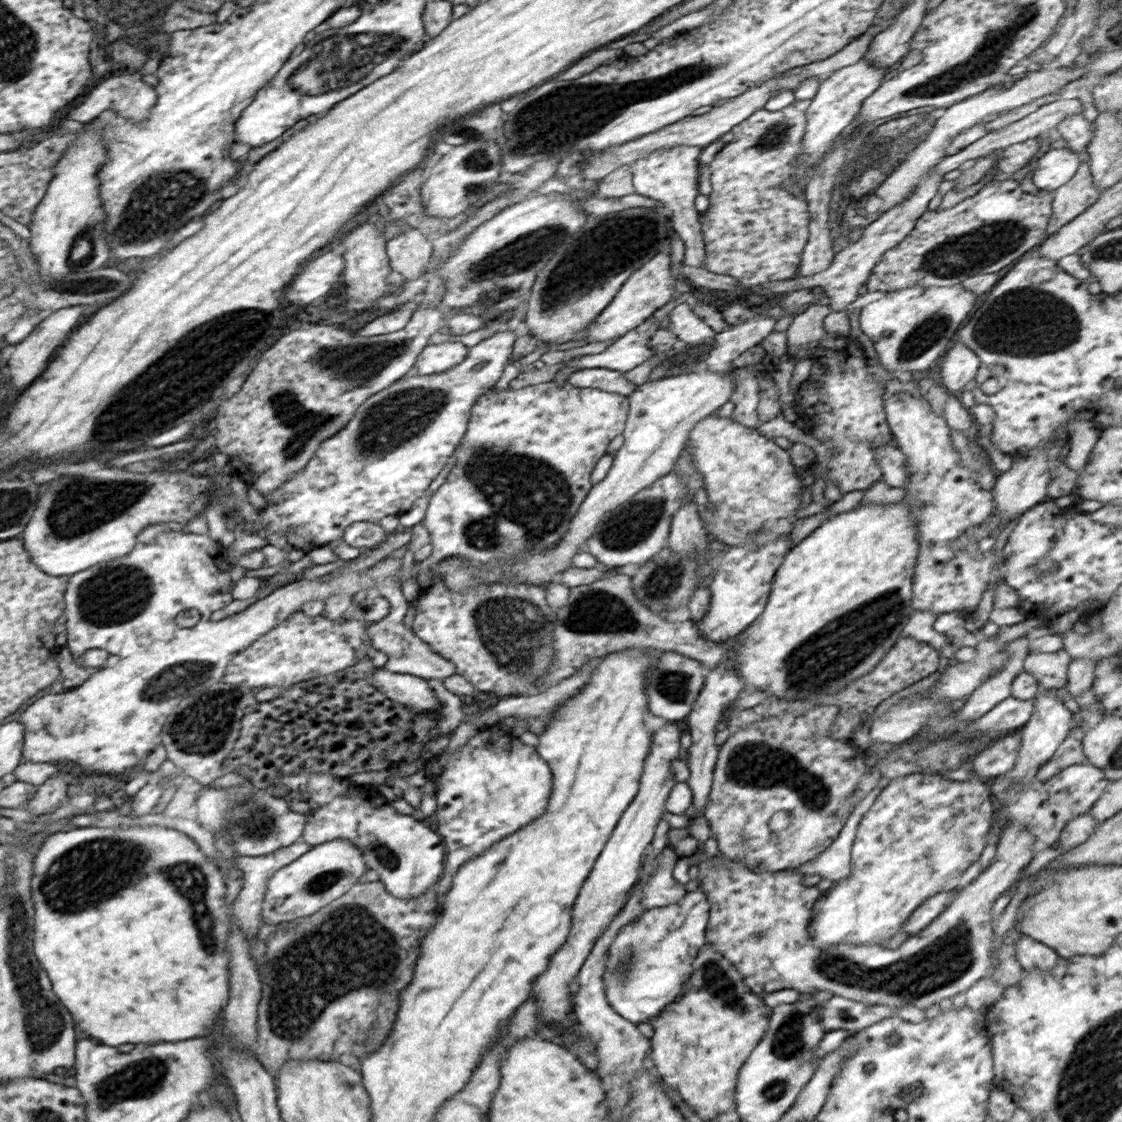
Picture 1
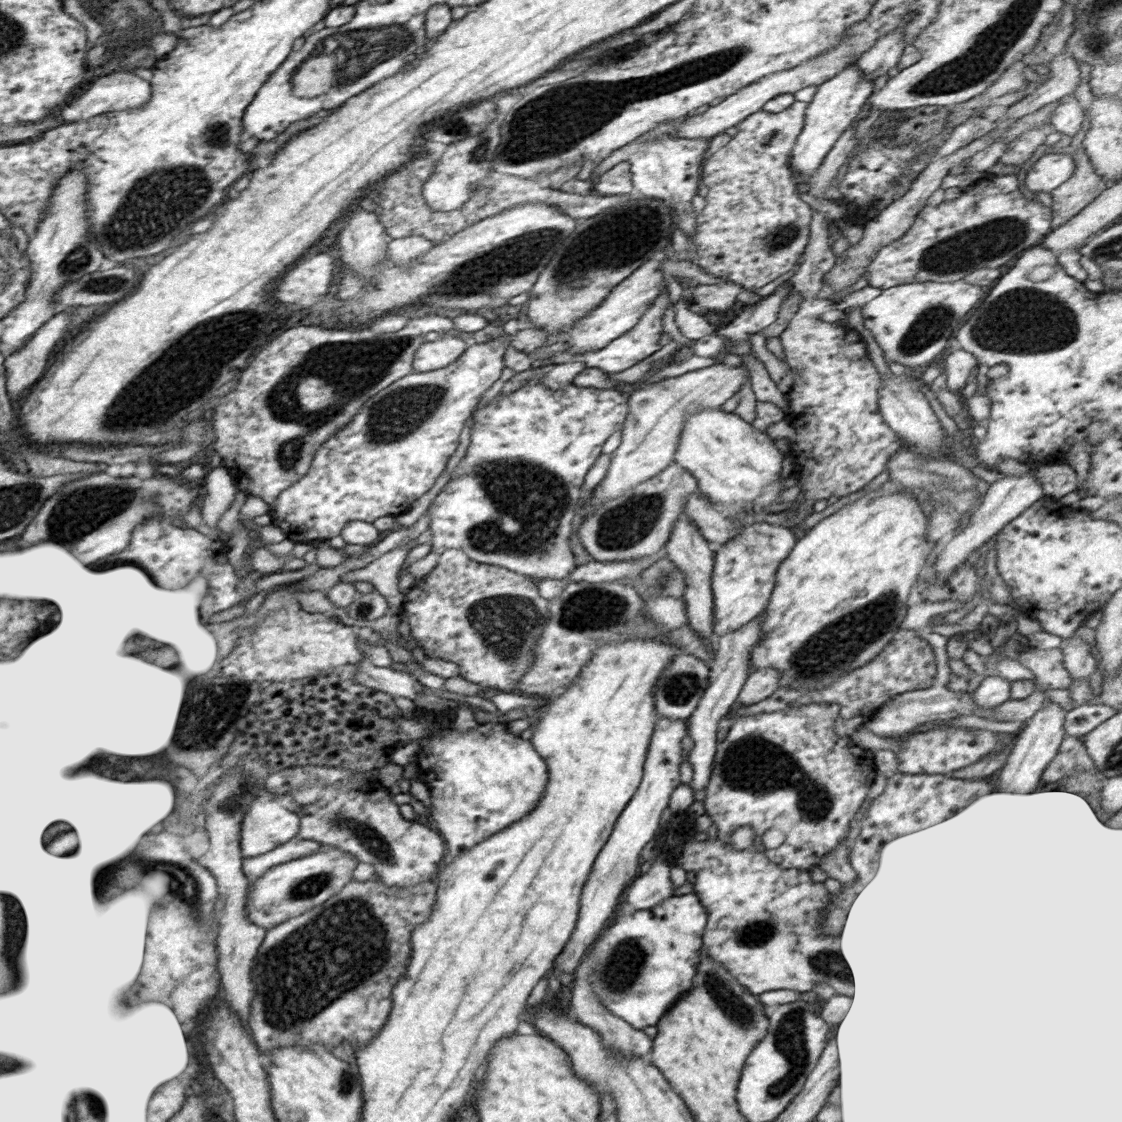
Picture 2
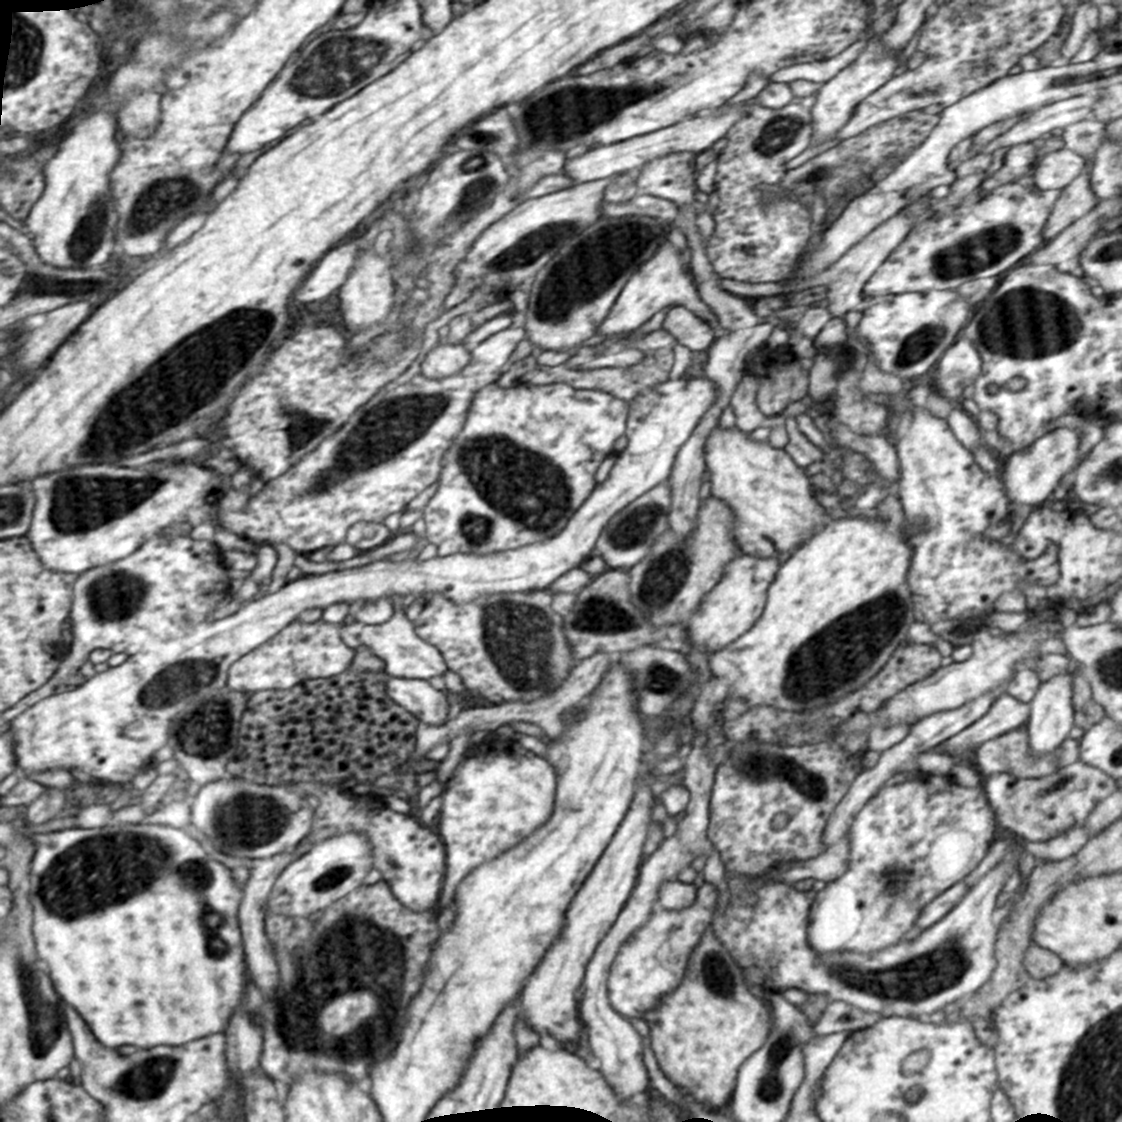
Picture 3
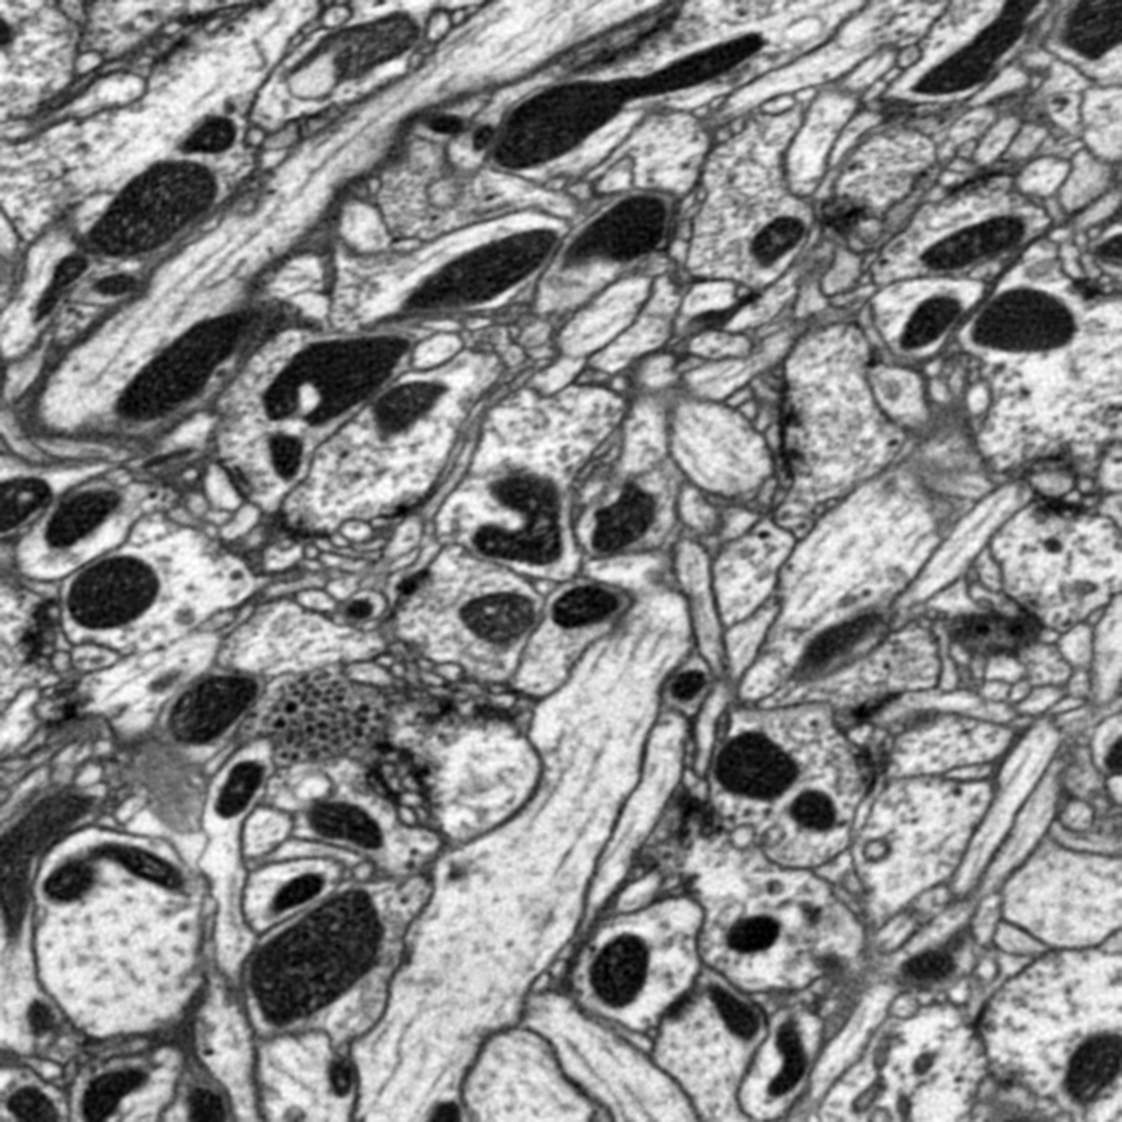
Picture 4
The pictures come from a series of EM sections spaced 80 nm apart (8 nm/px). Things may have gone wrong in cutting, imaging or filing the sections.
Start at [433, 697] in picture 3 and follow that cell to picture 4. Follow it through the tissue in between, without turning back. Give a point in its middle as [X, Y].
[369, 673]

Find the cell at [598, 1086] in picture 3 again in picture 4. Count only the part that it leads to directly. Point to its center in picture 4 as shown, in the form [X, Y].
[517, 1090]

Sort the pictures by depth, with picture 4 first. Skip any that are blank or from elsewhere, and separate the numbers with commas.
4, 2, 1, 3

